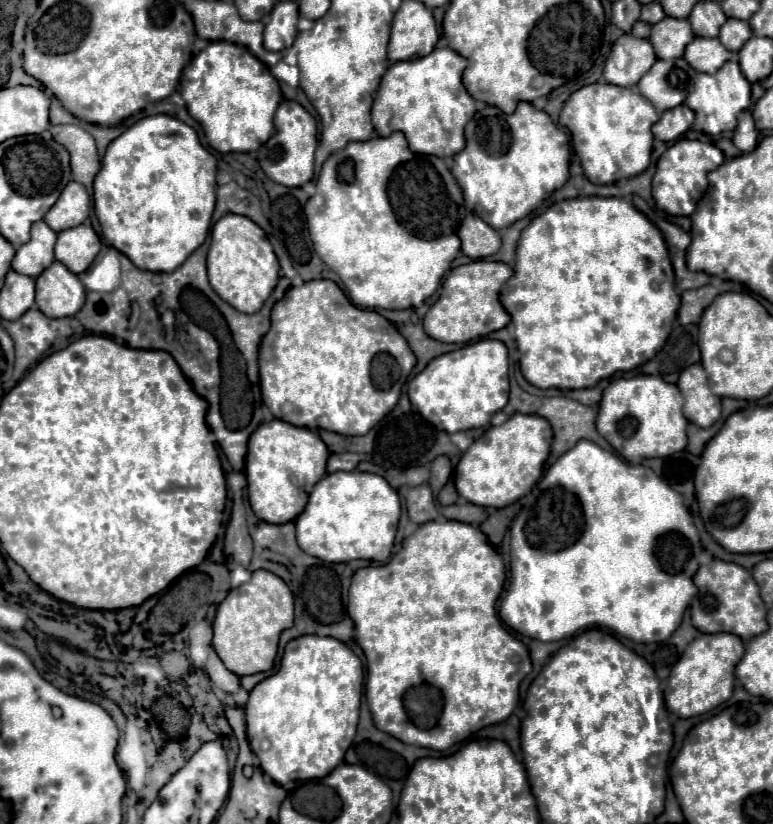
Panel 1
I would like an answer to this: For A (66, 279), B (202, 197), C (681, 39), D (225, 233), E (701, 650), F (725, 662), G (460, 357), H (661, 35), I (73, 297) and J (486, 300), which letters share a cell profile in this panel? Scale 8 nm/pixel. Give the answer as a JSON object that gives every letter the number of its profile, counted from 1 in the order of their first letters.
{"A":1,"B":2,"C":3,"D":4,"E":5,"F":5,"G":6,"H":3,"I":1,"J":7}

